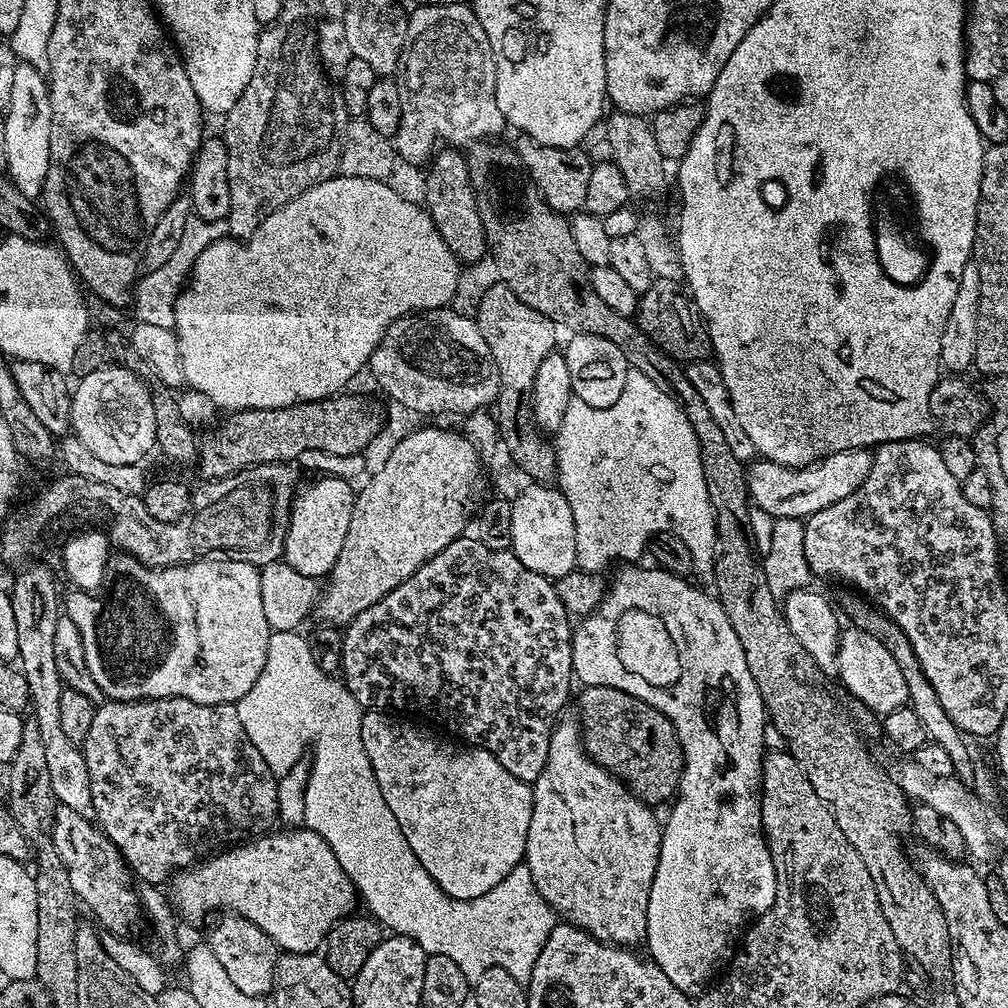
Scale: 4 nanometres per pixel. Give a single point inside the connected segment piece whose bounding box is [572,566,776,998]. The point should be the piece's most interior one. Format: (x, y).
(654, 635)

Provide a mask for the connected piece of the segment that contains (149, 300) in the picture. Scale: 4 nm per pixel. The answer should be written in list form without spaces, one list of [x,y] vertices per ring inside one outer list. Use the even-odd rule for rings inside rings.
[[[192,214],[186,220],[181,241],[173,255],[159,269],[150,272],[150,274],[141,277],[133,289],[132,307],[136,314],[135,319],[141,323],[150,326],[159,326],[173,329],[174,310],[176,309],[176,300],[183,291],[188,277],[191,275],[194,262],[198,255],[206,250],[206,246],[216,240],[225,239],[230,234],[229,222],[224,219],[208,220]]]

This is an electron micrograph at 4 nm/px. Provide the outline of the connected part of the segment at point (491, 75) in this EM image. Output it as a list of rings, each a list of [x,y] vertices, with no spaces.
[[[467,3],[424,4],[421,8],[411,9],[406,42],[394,79],[402,101],[402,122],[398,122],[394,147],[403,163],[405,160],[408,164],[427,165],[437,151],[436,140],[441,140],[441,145],[464,150],[480,140],[499,137],[499,132],[506,128],[496,97],[496,63],[490,38],[486,38],[482,22],[478,22]]]

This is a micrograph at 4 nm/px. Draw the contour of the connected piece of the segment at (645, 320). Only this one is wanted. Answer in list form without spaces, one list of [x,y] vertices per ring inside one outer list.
[[[653,279],[652,285],[639,297],[640,329],[675,360],[681,362],[707,360],[712,356],[708,327],[704,325],[704,317],[686,295],[685,289],[681,285],[680,288],[672,280]]]

